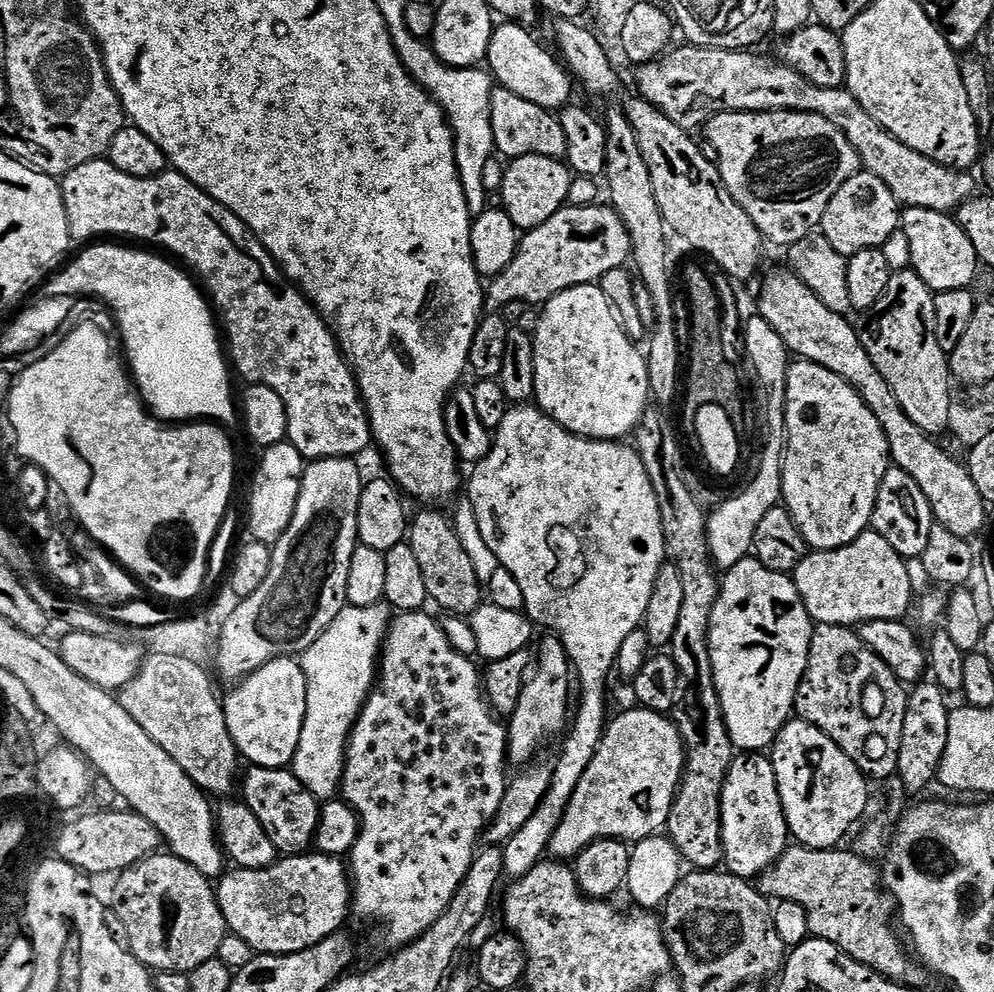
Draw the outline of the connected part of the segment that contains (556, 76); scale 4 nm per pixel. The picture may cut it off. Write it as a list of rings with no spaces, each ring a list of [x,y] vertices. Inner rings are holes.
[[[520,22],[497,23],[494,41],[495,79],[499,87],[518,94],[518,98],[526,98],[526,102],[534,102],[534,106],[549,110],[563,109],[571,101],[568,99],[572,96],[573,77],[569,69],[559,59],[556,61],[524,28],[527,27]]]

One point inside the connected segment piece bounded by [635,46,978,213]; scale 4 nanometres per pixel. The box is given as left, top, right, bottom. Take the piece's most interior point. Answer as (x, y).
(691, 85)

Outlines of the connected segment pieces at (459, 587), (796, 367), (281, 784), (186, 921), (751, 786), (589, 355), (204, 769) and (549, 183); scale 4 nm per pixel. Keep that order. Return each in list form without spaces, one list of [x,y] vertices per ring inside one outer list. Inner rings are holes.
[[[424,508],[411,521],[408,543],[414,550],[418,564],[426,579],[427,592],[433,603],[440,604],[448,613],[456,616],[470,616],[474,610],[479,611],[483,605],[484,584],[477,576],[472,559],[462,546],[460,538],[448,516],[436,512],[434,508]]]
[[[797,359],[788,369],[786,461],[783,465],[783,503],[796,519],[809,549],[841,548],[869,531],[876,499],[890,467],[892,450],[878,418],[859,392],[838,374],[809,360]]]
[[[249,767],[242,776],[242,788],[248,809],[267,826],[284,854],[304,854],[313,847],[316,832],[320,829],[321,801],[317,800],[295,772],[288,768]]]
[[[157,854],[119,873],[124,883],[120,912],[128,931],[126,943],[149,970],[191,974],[203,963],[217,959],[230,929],[220,909],[217,889],[193,864],[171,854]]]
[[[750,754],[744,759],[744,762],[733,765],[724,786],[723,834],[727,871],[752,880],[763,875],[784,856],[792,835],[771,757]]]
[[[599,283],[574,286],[550,298],[542,308],[542,323],[534,336],[536,346],[536,395],[535,403],[542,411],[553,416],[575,436],[591,440],[623,441],[630,437],[646,420],[644,411],[653,399],[648,357],[628,337],[612,300],[600,289]]]
[[[152,654],[145,659],[139,674],[127,687],[120,689],[118,699],[120,705],[134,718],[134,722],[138,722],[138,726],[142,726],[142,730],[146,730],[146,734],[150,734],[150,738],[154,738],[154,742],[158,742],[158,746],[162,746],[162,750],[166,750],[166,754],[170,754],[174,758],[174,762],[178,762],[178,766],[182,766],[182,770],[186,770],[188,777],[199,788],[203,788],[205,793],[211,794],[213,797],[224,798],[231,793],[228,791],[235,784],[237,787],[238,777],[242,772],[242,767],[240,768],[242,757],[240,749],[232,740],[221,697],[216,697],[208,671],[207,667],[196,665],[189,659],[171,657],[168,654]]]
[[[530,154],[517,156],[505,174],[504,204],[508,217],[521,230],[531,230],[542,226],[550,218],[554,218],[560,209],[569,203],[574,173],[564,160],[555,160],[549,156]]]

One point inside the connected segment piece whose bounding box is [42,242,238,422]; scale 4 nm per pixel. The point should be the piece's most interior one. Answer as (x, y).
(179, 369)

